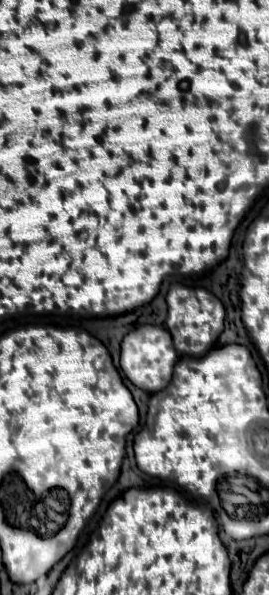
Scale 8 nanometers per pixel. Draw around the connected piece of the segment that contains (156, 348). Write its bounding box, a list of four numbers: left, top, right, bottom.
[121,324,177,392]

